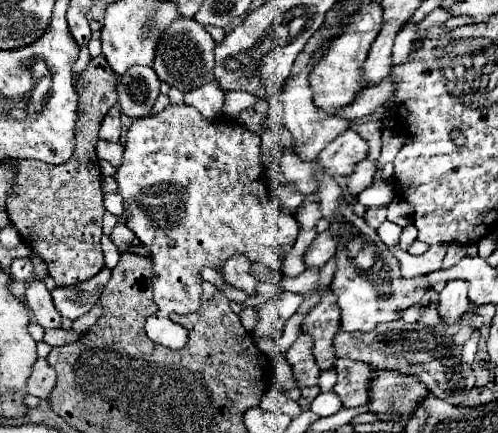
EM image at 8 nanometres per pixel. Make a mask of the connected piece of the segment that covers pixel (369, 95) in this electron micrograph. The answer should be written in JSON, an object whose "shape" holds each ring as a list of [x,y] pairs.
{"shape":[[[390,77],[384,78],[378,85],[364,89],[360,93],[360,97],[356,101],[352,101],[352,105],[348,109],[336,109],[336,117],[344,117],[344,119],[356,119],[356,117],[364,117],[370,115],[374,109],[388,102],[394,95],[394,82]]]}

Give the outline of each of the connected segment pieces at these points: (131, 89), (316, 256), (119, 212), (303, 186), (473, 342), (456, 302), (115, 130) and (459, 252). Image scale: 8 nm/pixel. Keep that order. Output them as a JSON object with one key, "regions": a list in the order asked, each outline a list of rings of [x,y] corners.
{"regions":[[[[132,65],[118,79],[118,103],[122,105],[122,113],[128,117],[146,117],[152,103],[158,97],[160,79],[152,67]]],[[[328,231],[320,233],[312,245],[306,249],[306,255],[304,255],[304,261],[306,261],[306,267],[316,267],[320,269],[330,257],[334,257],[334,251],[336,251],[336,241],[332,239],[332,235]]],[[[108,193],[104,195],[103,203],[108,211],[116,216],[123,216],[123,199],[118,193]]],[[[283,148],[283,155],[278,160],[279,170],[284,175],[286,186],[308,195],[318,189],[314,183],[312,167],[302,162],[294,153]]],[[[471,337],[469,341],[466,342],[461,352],[462,362],[468,365],[473,364],[478,342],[479,337]]],[[[462,279],[448,281],[446,287],[440,291],[440,301],[438,301],[438,313],[442,325],[446,327],[456,325],[468,309],[470,309],[468,285]]],[[[116,103],[110,113],[104,117],[102,121],[102,127],[100,127],[100,137],[102,139],[108,139],[108,141],[118,141],[120,139],[120,131],[122,129],[122,123],[120,123],[120,105]]],[[[448,245],[448,253],[442,261],[442,269],[448,269],[452,265],[456,265],[460,259],[466,257],[466,251],[464,251],[464,245]]]]}

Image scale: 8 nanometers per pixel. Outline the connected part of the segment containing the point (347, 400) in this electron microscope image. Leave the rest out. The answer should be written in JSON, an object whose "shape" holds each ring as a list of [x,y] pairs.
{"shape":[[[336,361],[338,381],[334,391],[344,407],[368,405],[370,385],[374,379],[374,367],[364,361]]]}

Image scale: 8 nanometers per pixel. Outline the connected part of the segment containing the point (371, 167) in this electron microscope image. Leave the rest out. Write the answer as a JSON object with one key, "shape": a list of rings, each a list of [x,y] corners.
{"shape":[[[360,161],[360,165],[356,165],[354,173],[350,173],[348,177],[342,177],[344,191],[348,191],[350,195],[358,195],[360,191],[364,191],[372,183],[374,171],[376,171],[374,161]]]}

